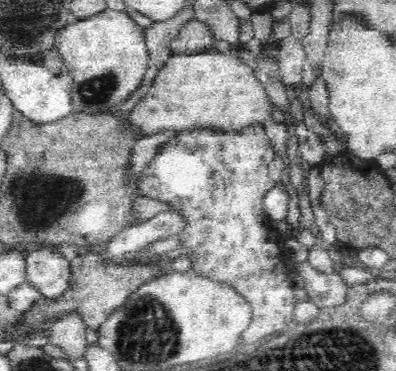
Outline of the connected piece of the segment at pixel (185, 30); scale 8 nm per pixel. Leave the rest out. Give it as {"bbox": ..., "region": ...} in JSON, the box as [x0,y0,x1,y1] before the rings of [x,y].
{"bbox":[170,19,216,55],"region":[[[193,19],[187,21],[170,42],[170,52],[173,55],[193,55],[211,53],[214,51],[216,38],[204,22]]]}

